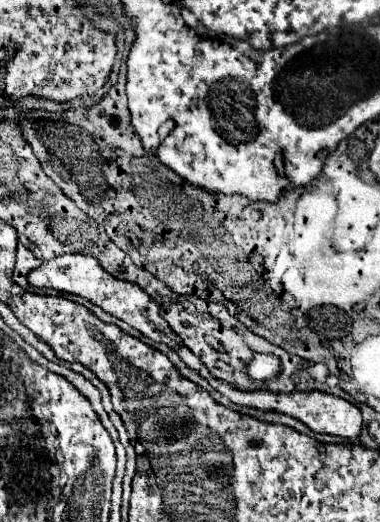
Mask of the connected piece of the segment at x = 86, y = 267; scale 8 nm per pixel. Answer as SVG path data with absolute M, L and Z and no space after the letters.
M55 256L55 258L51 258L49 262L45 262L43 266L39 266L37 270L33 270L29 274L29 284L37 286L37 288L53 288L53 290L59 290L59 292L77 294L77 296L83 296L83 298L91 300L93 304L101 306L109 314L113 314L119 320L137 328L143 336L169 344L185 360L187 366L191 366L193 370L199 372L197 364L201 360L195 358L195 354L191 354L191 350L187 350L187 346L183 346L183 340L179 336L175 336L175 332L171 330L167 320L161 316L159 304L155 300L151 300L151 296L147 292L143 292L143 288L139 288L137 284L123 282L123 280L117 280L111 274L107 274L93 256Z

